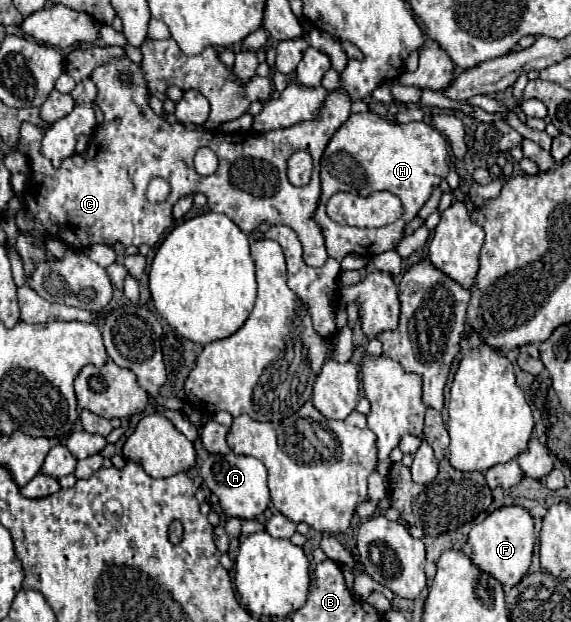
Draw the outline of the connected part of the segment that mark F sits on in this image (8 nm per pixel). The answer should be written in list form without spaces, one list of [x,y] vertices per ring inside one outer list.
[[[506,505],[490,513],[482,523],[474,525],[468,543],[472,547],[472,561],[482,571],[494,575],[506,589],[520,583],[530,567],[534,551],[534,519],[520,505]]]

